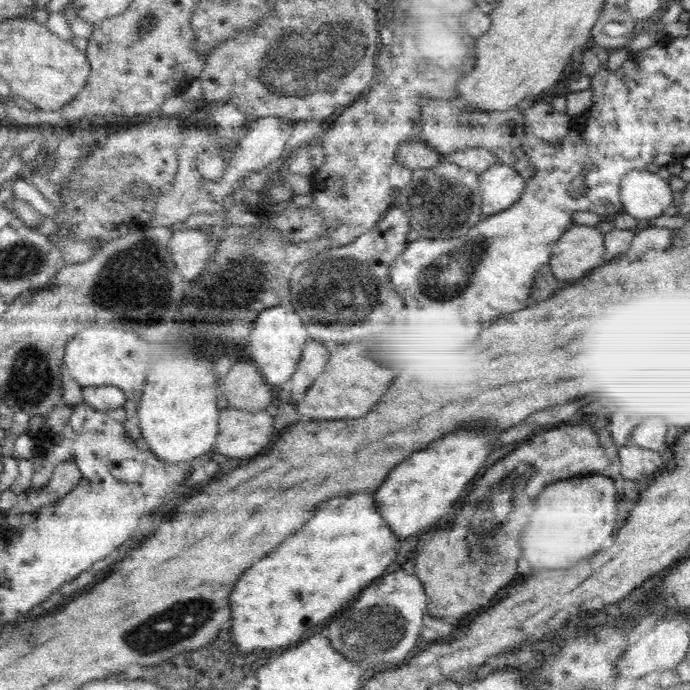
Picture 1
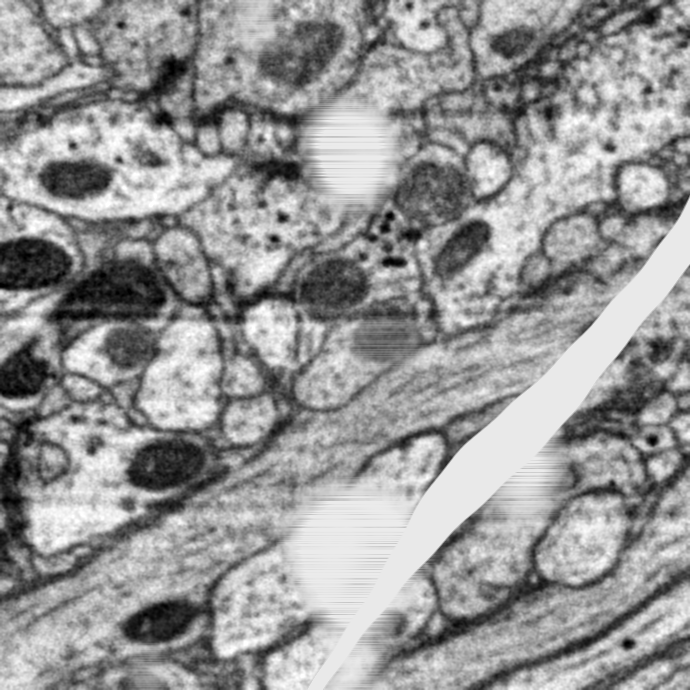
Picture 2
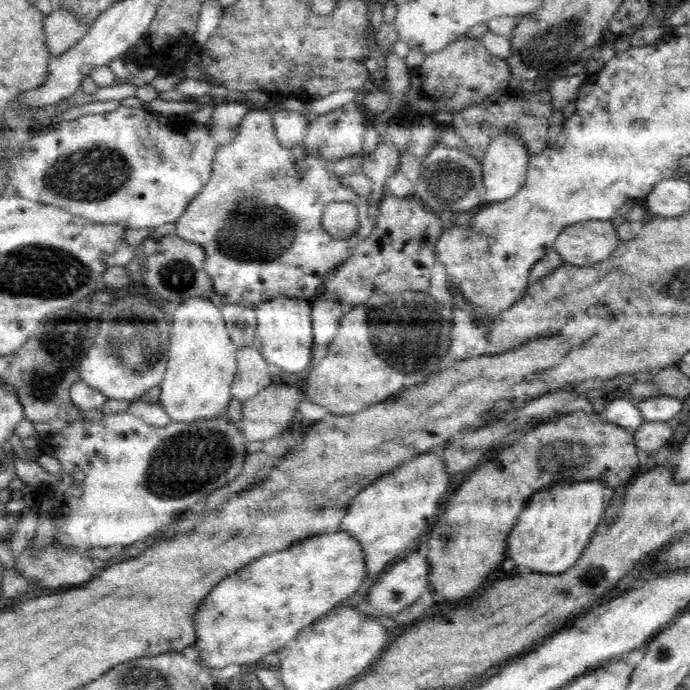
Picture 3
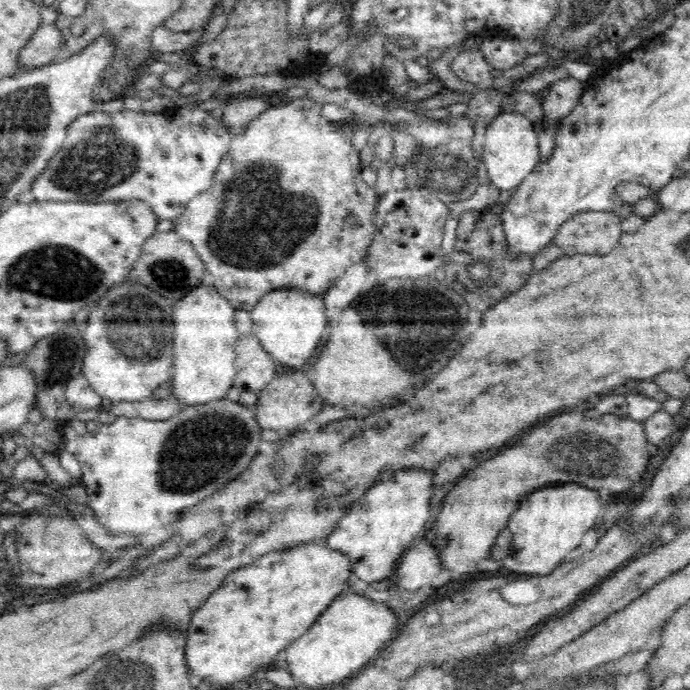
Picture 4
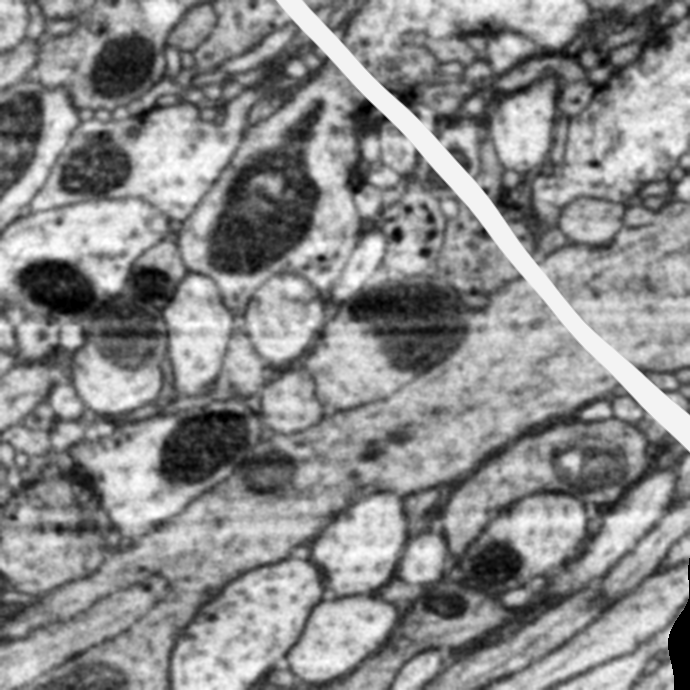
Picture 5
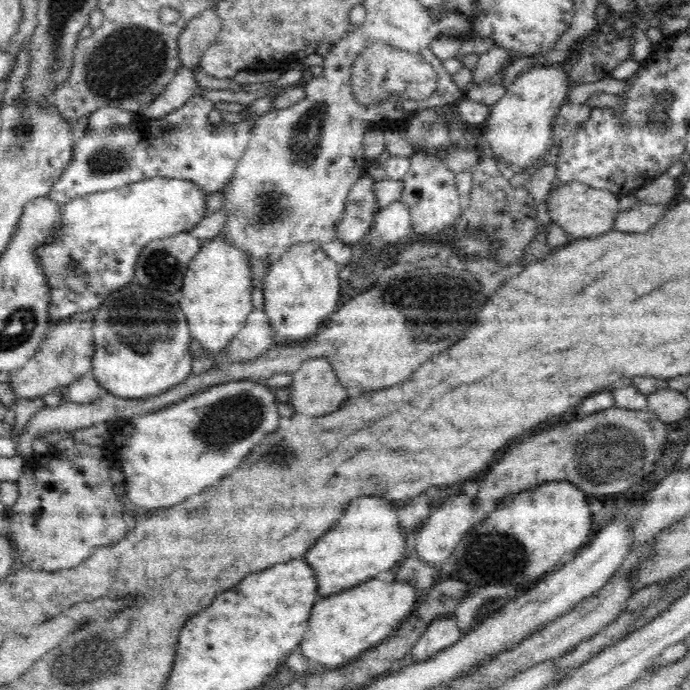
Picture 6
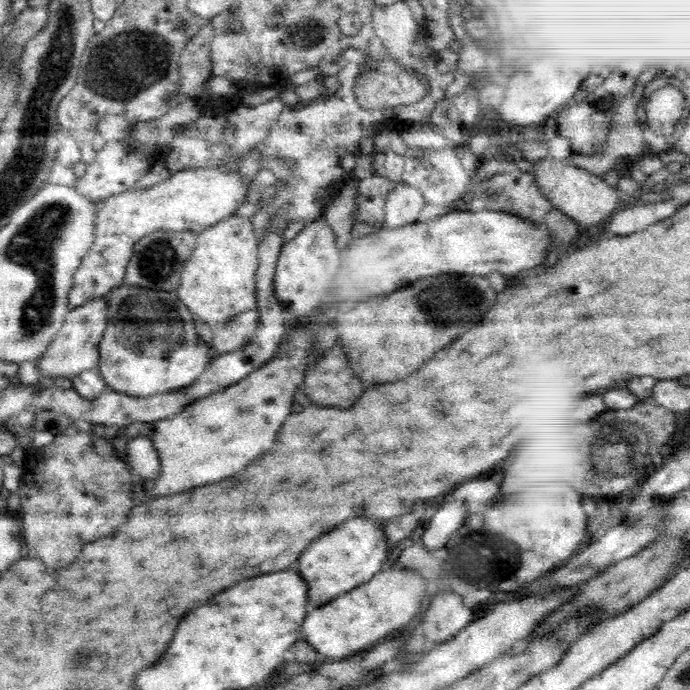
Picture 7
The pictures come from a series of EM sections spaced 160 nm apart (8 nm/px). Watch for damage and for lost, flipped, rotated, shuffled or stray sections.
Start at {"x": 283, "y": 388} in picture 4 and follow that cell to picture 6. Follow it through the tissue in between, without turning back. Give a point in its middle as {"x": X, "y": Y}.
{"x": 315, "y": 390}

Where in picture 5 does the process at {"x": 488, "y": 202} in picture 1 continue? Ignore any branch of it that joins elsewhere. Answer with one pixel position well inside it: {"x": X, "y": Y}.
{"x": 522, "y": 129}

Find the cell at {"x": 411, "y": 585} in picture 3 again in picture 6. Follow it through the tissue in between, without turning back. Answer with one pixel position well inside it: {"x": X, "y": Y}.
{"x": 436, "y": 540}

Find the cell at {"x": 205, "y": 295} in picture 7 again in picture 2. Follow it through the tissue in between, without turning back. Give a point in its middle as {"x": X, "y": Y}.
{"x": 181, "y": 388}

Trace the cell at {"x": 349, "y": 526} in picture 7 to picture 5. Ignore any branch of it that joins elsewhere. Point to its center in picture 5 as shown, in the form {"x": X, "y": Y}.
{"x": 359, "y": 551}

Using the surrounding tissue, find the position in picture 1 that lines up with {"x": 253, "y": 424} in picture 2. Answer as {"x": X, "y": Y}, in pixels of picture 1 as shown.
{"x": 259, "y": 428}

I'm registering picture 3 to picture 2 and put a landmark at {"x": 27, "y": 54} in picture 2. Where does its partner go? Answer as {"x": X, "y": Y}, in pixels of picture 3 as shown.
{"x": 40, "y": 64}

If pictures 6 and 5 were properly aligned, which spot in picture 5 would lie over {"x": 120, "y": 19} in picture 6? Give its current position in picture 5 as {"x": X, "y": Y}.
{"x": 116, "y": 23}

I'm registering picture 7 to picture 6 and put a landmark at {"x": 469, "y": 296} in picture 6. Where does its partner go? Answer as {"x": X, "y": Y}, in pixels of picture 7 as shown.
{"x": 469, "y": 296}

